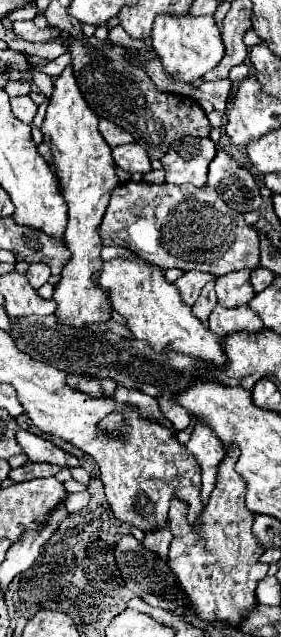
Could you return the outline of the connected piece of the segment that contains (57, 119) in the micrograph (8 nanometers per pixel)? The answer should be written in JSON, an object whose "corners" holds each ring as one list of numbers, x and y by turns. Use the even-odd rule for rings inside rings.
{"corners":[[67,66,53,82,53,94,47,106,41,132,43,132,43,144,51,148,55,174,61,184,61,194,69,208,67,214,69,220,63,240,65,246,71,250,71,258,63,266,61,280,57,282,53,292,53,300,57,302,55,316,59,322,75,330,87,328,97,322,107,324,113,312,109,302,109,292,99,282,95,282,95,276,101,272,103,266,101,260,103,242,99,236,99,224,107,210,111,192,117,184,121,184,121,180,117,176,117,166,111,160,111,148,105,144,103,136,99,134,97,124,99,124,97,114,83,100,73,78,73,68]]}

